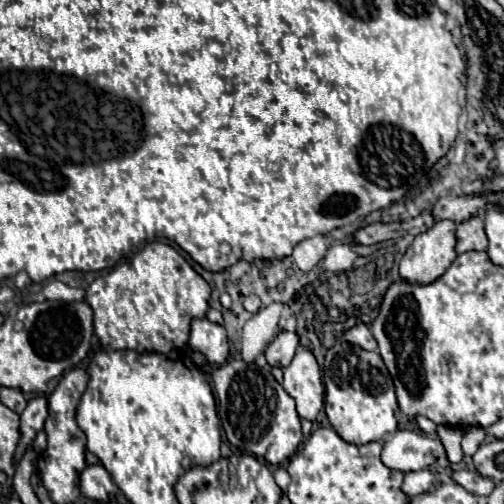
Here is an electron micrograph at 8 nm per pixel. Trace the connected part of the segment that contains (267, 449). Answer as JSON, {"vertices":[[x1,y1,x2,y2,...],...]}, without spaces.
{"vertices":[[234,359,218,367,212,373,212,381,218,399,218,417,232,447,248,451,270,465,280,465,296,453,302,441,296,405,268,369]]}

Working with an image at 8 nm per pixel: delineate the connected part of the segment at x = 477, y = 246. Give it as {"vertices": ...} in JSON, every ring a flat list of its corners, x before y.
{"vertices":[[470,217,464,223,458,223,456,227,456,251,466,253,466,251,484,251,488,245,486,233,484,233,484,223,480,217]]}

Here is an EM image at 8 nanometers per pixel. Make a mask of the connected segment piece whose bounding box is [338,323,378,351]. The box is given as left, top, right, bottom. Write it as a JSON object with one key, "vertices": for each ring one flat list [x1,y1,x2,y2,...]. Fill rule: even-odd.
{"vertices":[[358,323,358,325,354,325,352,329,344,331,344,333,338,337,338,341,342,341,342,343,352,343,352,345,360,345,360,347,366,349,366,351,376,351,376,349,378,349,378,343,374,341,370,329,368,329,364,323]]}

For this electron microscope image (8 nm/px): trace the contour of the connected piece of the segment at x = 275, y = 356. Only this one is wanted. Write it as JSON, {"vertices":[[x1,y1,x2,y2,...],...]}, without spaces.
{"vertices":[[282,331,278,333,278,337,268,345,268,349,264,351,266,355,266,361,272,365,272,367,288,367,294,353,296,353,296,347,298,347,298,335,296,333,288,333,288,331]]}

